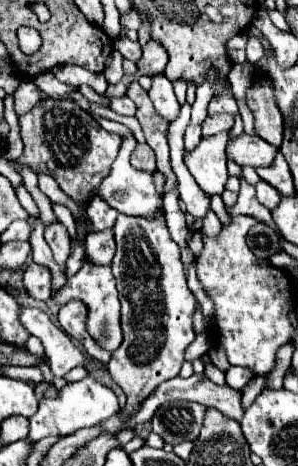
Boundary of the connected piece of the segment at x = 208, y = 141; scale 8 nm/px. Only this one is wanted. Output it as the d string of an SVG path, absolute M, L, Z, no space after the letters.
M227 131L203 137L199 147L193 153L185 155L185 165L189 173L195 177L199 187L207 195L221 195L225 189L225 181L229 179L227 171Z

